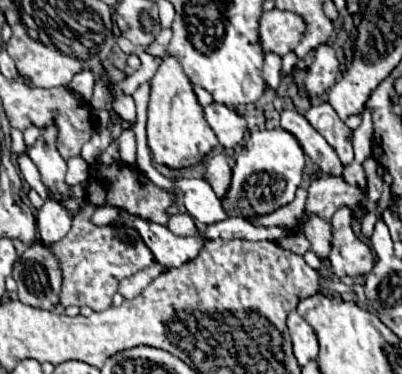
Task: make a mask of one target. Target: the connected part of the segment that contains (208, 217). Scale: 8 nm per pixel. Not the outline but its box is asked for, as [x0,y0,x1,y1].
[176,178,228,224]

